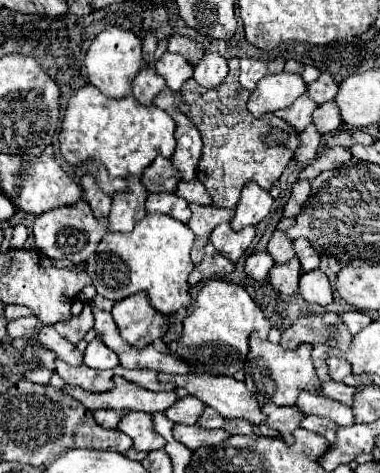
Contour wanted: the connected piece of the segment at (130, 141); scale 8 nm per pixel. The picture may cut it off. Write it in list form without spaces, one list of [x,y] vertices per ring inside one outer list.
[[[81,87],[67,103],[59,143],[61,153],[71,165],[79,165],[87,159],[101,161],[111,177],[141,175],[157,155],[171,157],[175,151],[175,121],[163,109],[151,105],[143,107],[135,103],[133,95],[111,99],[97,87]]]

